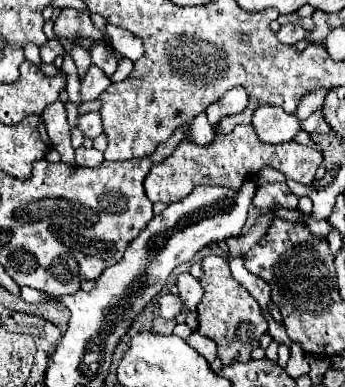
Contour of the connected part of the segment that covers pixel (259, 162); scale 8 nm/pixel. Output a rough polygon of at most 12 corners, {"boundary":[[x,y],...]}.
{"boundary":[[253,126],[183,140],[145,178],[151,202],[197,184],[239,190],[265,166],[311,184],[323,154],[265,144]]}

